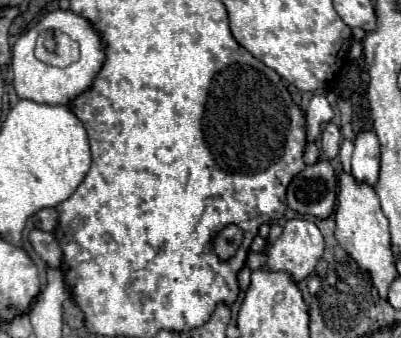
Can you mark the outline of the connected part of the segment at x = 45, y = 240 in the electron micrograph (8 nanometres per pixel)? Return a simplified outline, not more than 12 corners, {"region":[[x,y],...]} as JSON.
{"region":[[34,229],[30,239],[50,267],[60,267],[62,249],[52,233]]}

